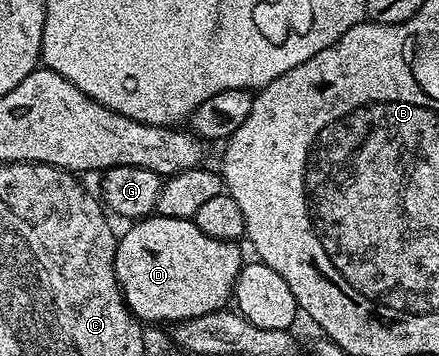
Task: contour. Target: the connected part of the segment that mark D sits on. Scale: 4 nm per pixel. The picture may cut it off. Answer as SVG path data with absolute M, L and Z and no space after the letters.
M152 215L128 224L115 246L115 274L123 288L123 298L131 314L140 322L167 321L174 323L193 319L197 315L209 315L224 308L232 300L235 281L243 270L245 256L234 241L222 241L205 235L191 219L173 219Z

